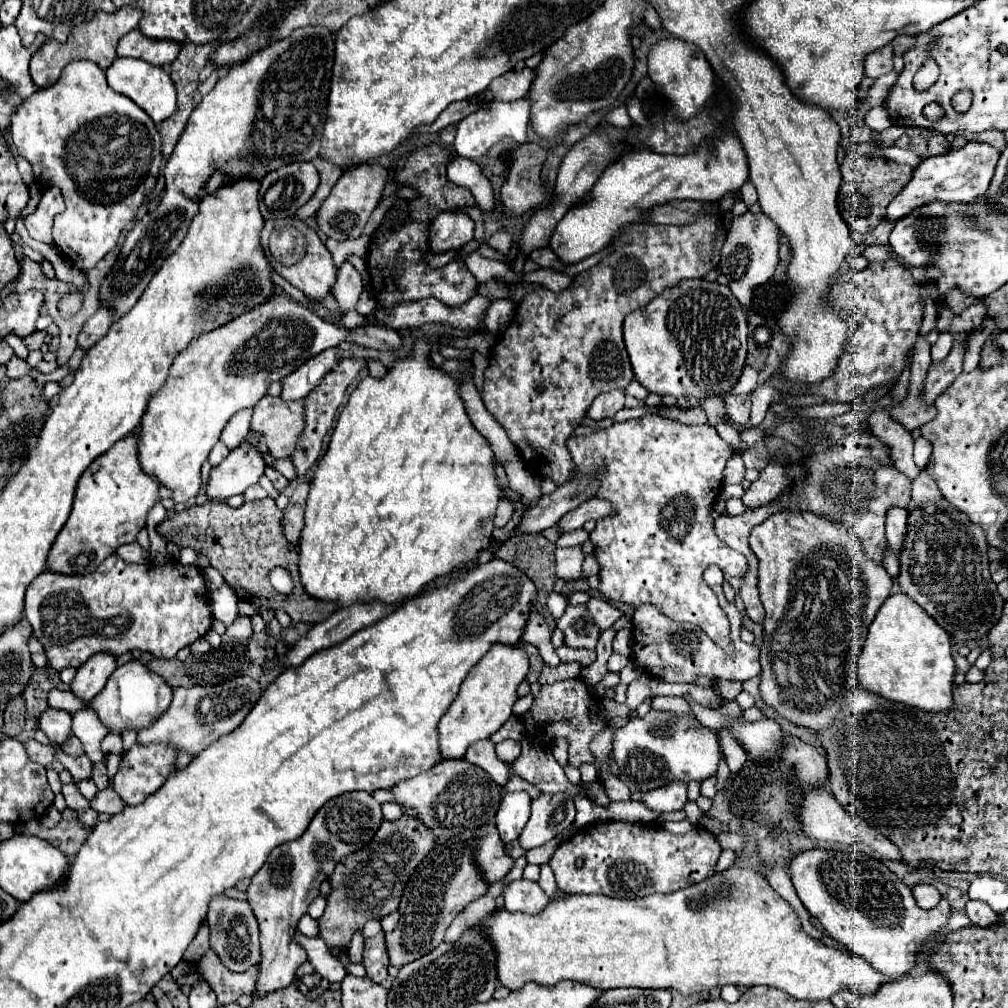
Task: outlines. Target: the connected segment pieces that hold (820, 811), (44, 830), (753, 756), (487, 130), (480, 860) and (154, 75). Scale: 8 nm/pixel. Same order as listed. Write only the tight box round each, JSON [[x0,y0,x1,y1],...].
[[801,787,903,863],[19,807,91,859],[729,717,781,761],[453,97,529,159],[477,825,513,883],[105,57,177,125]]

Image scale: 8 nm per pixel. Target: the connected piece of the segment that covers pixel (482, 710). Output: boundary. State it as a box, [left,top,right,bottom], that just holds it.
[439,645,529,759]

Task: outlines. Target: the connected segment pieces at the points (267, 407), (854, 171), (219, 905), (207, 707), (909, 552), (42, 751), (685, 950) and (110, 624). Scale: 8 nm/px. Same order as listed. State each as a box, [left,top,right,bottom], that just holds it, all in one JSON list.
[[251,395,305,459],[839,151,911,233],[207,897,259,971],[137,675,261,757],[899,501,1003,639],[25,739,57,767],[477,867,883,1001],[25,553,213,669]]

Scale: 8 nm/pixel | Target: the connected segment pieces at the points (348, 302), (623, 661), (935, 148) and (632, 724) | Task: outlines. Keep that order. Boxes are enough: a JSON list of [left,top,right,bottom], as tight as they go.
[[333,263,363,313],[607,653,629,673],[925,133,949,157],[613,711,721,793]]

